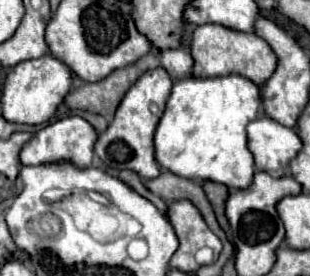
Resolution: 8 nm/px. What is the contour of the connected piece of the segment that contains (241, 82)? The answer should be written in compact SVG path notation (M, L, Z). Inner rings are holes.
M238 74L216 78L188 76L178 80L172 86L172 94L154 134L158 164L182 178L218 182L230 190L252 186L254 156L248 148L246 126L258 118L260 106L260 86Z

